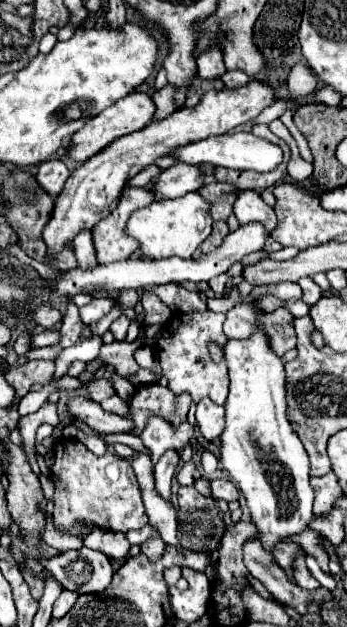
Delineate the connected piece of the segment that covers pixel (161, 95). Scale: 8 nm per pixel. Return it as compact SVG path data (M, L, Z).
M167 84L165 88L157 90L153 94L153 102L157 104L157 112L154 114L155 119L163 119L169 116L175 110L175 86Z

